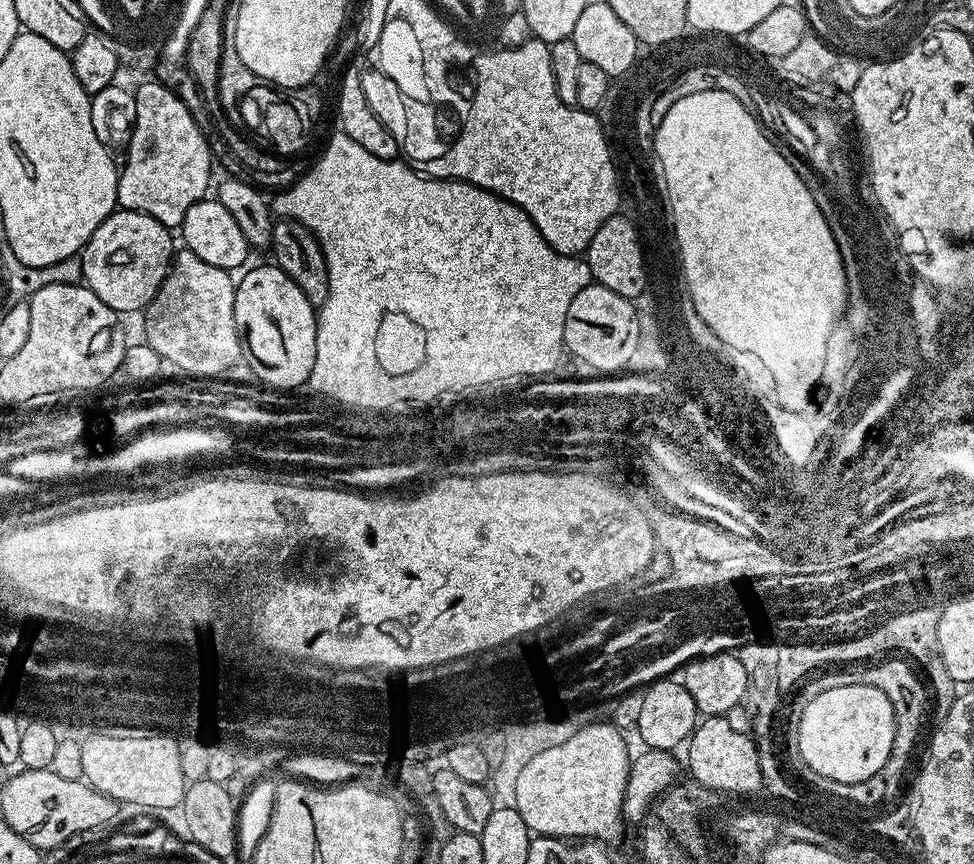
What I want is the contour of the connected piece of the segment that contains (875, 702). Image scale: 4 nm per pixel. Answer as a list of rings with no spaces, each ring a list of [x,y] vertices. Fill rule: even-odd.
[[[835,686],[804,704],[797,734],[798,747],[807,766],[836,783],[862,783],[871,775],[883,772],[890,758],[894,710],[890,698],[874,686]]]

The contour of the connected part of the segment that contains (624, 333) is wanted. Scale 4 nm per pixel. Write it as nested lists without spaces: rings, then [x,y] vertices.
[[[595,282],[578,290],[574,302],[570,302],[570,310],[566,310],[565,349],[572,351],[582,363],[589,364],[596,374],[616,374],[627,369],[634,349],[632,339],[638,336],[638,312],[632,309],[632,304],[629,297],[614,294],[614,290],[606,290],[606,286]]]

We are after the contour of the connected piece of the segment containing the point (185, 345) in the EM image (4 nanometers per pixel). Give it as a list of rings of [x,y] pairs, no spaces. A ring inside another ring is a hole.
[[[187,250],[177,251],[172,258],[172,266],[168,269],[166,278],[154,294],[142,313],[144,319],[143,343],[158,350],[161,361],[165,365],[173,364],[181,368],[181,373],[192,378],[220,378],[242,360],[240,351],[240,335],[234,322],[234,294],[236,284],[231,280],[229,269],[210,266],[210,262],[202,262],[198,254]]]

